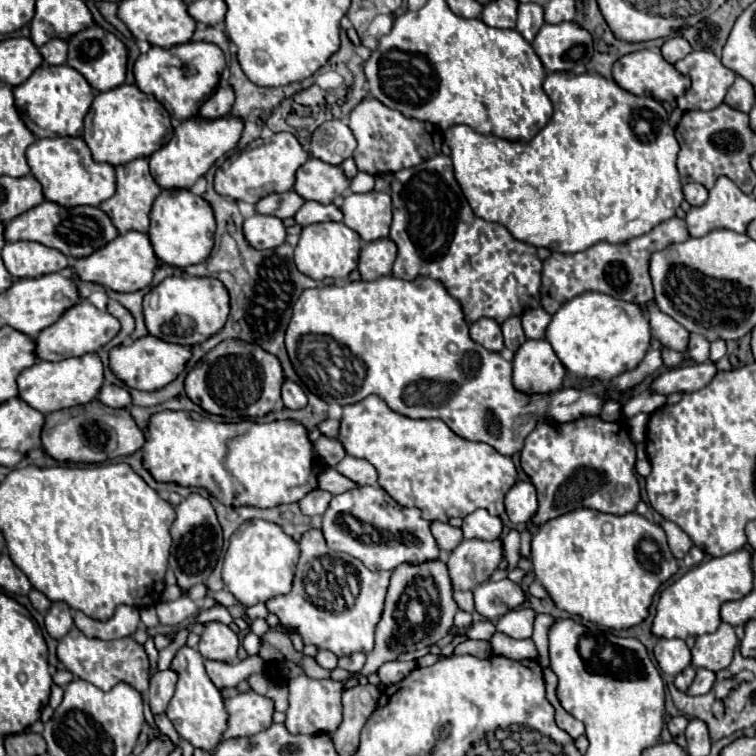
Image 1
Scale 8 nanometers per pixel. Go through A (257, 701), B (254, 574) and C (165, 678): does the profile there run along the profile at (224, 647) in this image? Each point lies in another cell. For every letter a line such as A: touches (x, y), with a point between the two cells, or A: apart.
A: apart
B: apart
C: apart

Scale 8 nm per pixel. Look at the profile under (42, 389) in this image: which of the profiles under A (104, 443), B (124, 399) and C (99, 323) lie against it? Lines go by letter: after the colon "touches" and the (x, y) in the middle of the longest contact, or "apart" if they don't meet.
A: touches (71, 407)
B: touches (99, 391)
C: touches (66, 358)

